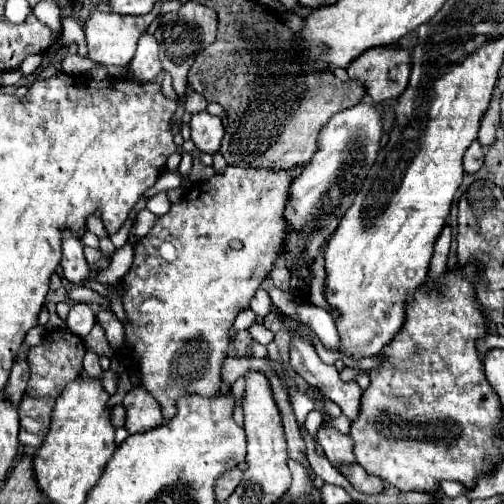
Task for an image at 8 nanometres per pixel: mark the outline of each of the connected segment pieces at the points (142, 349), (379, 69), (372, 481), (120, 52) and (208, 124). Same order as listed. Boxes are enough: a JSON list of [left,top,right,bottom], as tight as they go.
[[122,165,302,421],[348,47,410,103],[340,463,386,495],[84,9,154,65],[190,111,224,153]]

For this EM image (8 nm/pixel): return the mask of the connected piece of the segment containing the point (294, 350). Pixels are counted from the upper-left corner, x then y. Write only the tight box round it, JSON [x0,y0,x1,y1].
[290,337,362,421]

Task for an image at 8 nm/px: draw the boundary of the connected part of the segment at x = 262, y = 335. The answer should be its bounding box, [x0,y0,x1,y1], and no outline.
[248,323,274,345]

